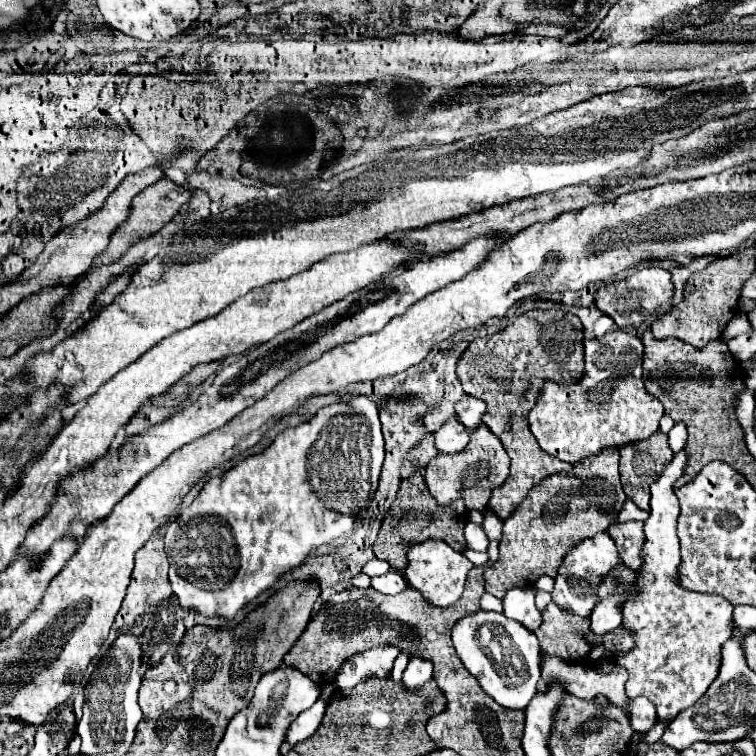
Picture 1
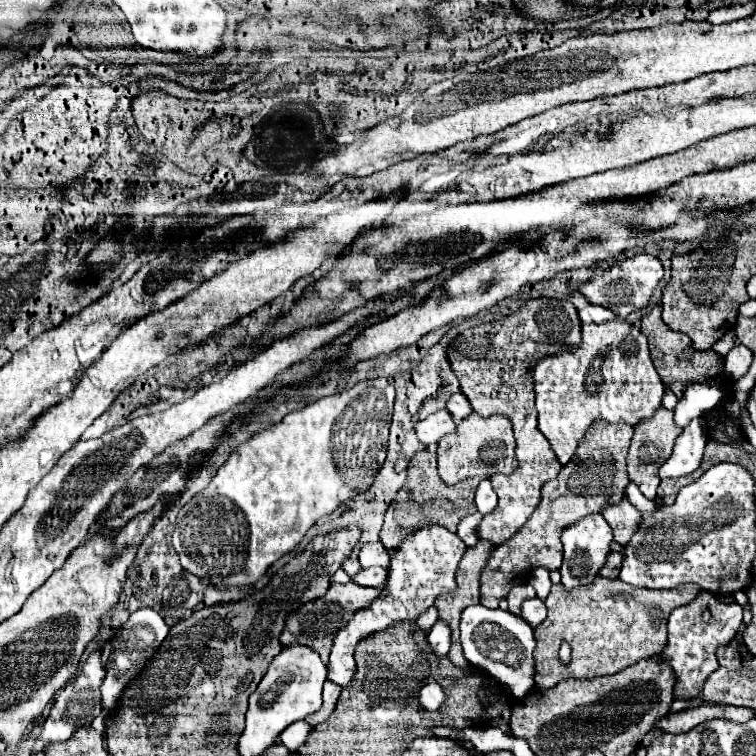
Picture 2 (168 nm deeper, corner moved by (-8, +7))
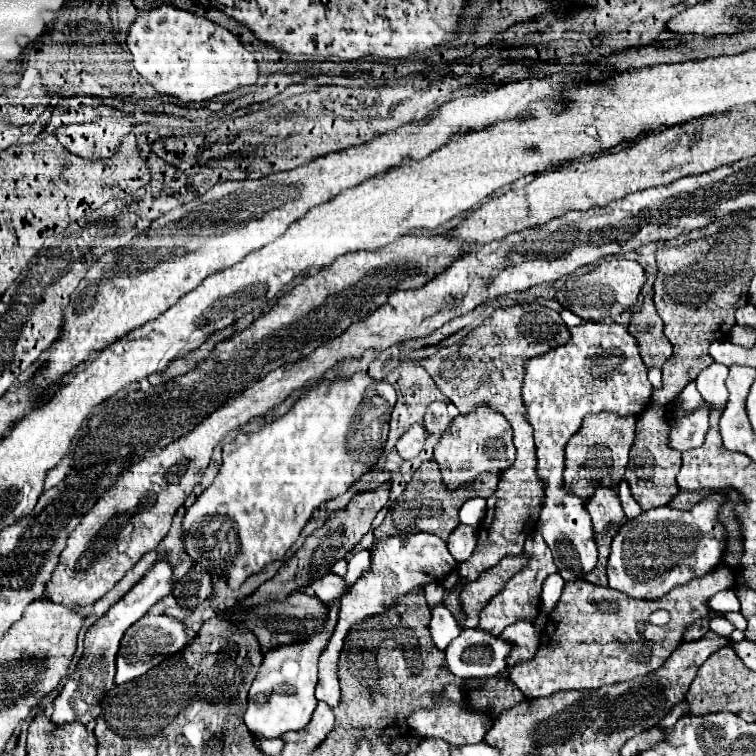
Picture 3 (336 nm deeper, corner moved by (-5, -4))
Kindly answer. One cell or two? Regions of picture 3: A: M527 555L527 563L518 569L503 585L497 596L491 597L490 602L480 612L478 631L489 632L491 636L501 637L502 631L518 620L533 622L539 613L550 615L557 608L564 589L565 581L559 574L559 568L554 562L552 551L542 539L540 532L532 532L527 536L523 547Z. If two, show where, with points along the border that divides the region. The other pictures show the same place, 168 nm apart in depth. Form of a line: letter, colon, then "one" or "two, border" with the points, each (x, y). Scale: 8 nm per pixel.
A: two, border (558, 573), (548, 575), (541, 582), (541, 612)

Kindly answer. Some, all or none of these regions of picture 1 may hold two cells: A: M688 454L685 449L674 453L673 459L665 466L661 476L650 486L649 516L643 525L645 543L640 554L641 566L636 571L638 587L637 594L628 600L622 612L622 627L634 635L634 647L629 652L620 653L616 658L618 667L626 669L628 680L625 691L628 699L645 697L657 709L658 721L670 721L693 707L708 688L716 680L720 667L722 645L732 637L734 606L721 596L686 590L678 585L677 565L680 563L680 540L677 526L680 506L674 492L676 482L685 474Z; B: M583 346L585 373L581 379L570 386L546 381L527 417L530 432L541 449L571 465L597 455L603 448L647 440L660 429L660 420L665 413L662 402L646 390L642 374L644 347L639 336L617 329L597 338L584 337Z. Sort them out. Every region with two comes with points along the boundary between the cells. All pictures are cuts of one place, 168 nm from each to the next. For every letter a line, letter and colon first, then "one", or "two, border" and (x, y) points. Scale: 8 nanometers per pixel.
A: one
B: one

